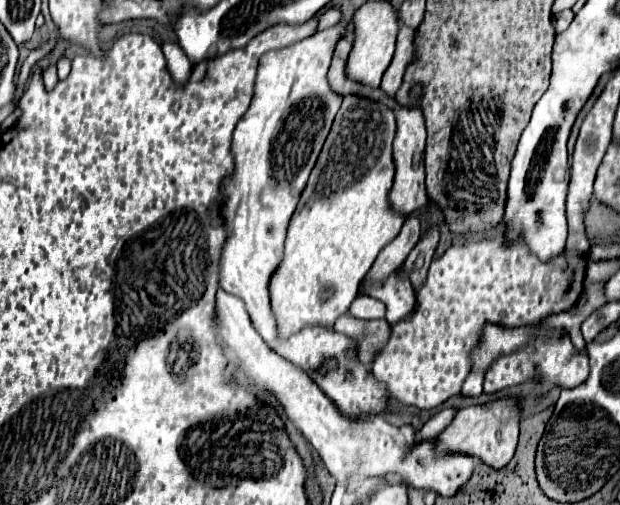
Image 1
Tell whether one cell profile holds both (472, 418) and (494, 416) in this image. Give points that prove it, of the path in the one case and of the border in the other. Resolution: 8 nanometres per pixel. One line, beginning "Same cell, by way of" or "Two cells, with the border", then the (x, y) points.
Same cell, by way of (483, 416)

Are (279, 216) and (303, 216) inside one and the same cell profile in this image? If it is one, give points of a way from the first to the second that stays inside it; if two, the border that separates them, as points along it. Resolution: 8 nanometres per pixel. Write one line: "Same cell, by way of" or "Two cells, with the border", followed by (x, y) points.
Two cells, with the border (274, 271), (275, 266), (278, 266), (279, 262), (283, 259), (287, 226), (316, 163)

